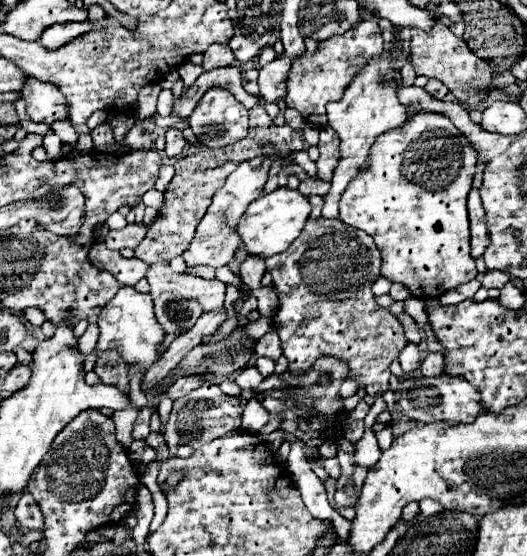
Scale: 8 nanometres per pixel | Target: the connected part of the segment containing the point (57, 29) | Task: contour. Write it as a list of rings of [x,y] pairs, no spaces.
[[[71,22],[71,24],[55,24],[51,28],[47,28],[47,32],[43,32],[43,36],[39,38],[39,42],[51,50],[65,46],[67,42],[87,34],[93,30],[93,24],[89,22]]]

